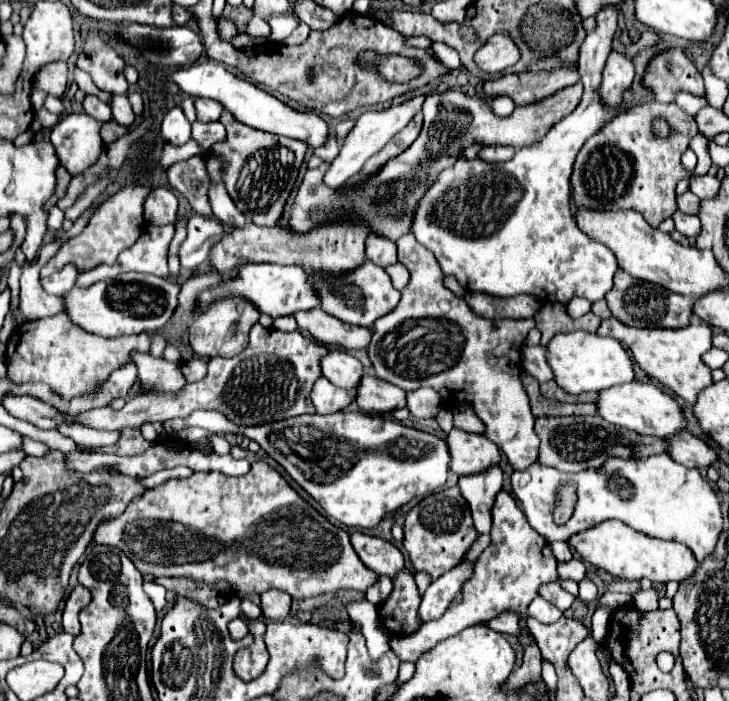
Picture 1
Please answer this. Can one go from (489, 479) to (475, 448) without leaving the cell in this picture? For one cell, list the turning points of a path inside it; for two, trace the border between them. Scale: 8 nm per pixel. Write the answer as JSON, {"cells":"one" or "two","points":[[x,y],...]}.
{"cells":"two","points":[[460,477],[468,474],[482,473],[484,470],[490,469],[490,466],[499,464]]}

